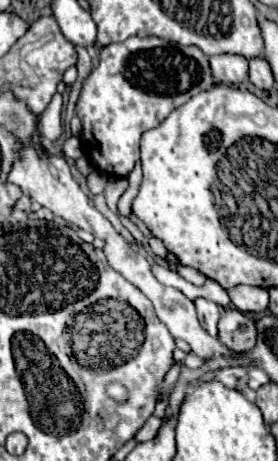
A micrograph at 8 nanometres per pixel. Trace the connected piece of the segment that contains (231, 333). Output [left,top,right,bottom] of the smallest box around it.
[218,308,258,352]

